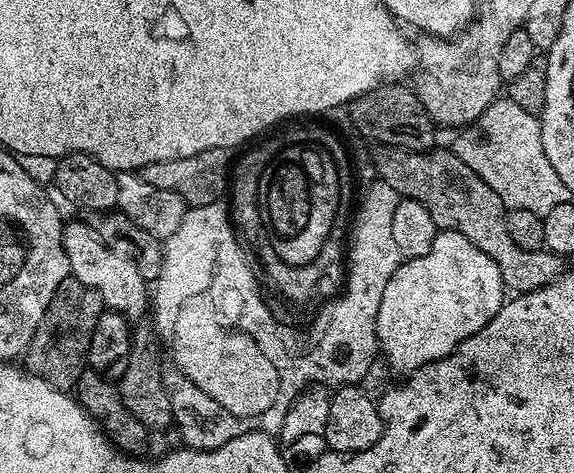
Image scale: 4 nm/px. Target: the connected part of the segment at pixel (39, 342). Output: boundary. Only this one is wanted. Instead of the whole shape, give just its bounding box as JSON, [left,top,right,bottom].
[25,277,103,393]

